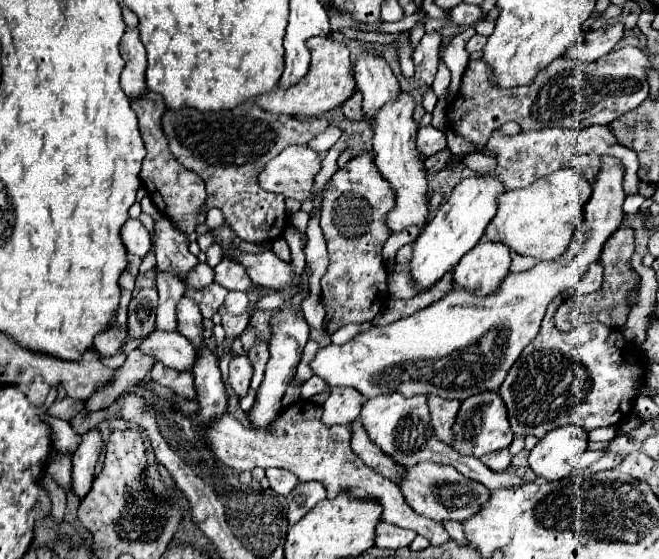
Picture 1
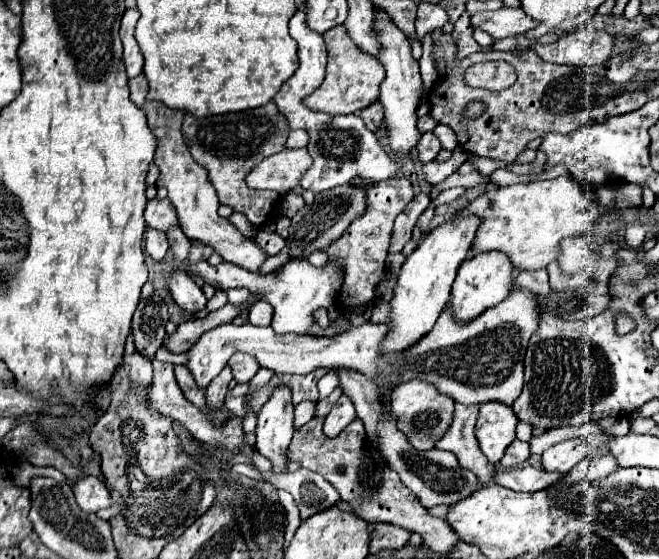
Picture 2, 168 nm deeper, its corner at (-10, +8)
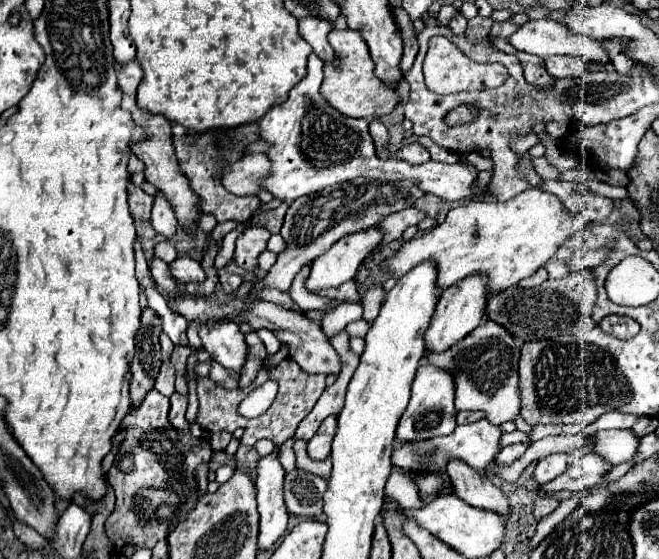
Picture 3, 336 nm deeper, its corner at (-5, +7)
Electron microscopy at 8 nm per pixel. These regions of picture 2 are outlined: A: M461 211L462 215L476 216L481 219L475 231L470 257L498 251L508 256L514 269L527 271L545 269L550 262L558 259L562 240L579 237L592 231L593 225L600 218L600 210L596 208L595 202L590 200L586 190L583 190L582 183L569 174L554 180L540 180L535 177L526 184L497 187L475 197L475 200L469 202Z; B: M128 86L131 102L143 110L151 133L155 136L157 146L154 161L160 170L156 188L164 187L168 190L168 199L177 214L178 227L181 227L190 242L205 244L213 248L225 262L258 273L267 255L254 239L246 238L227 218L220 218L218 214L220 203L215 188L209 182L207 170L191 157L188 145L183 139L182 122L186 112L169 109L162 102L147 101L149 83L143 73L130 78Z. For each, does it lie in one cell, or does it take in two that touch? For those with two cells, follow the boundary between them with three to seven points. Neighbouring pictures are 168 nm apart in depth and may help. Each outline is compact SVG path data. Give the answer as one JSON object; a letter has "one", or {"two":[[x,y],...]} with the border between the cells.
{"A":"one","B":"one"}

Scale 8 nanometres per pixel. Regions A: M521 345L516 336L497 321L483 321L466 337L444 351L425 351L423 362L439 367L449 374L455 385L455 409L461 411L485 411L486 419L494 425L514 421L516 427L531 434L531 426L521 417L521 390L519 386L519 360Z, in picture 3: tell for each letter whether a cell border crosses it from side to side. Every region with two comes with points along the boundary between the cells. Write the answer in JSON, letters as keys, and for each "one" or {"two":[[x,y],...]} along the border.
{"A":"one"}

